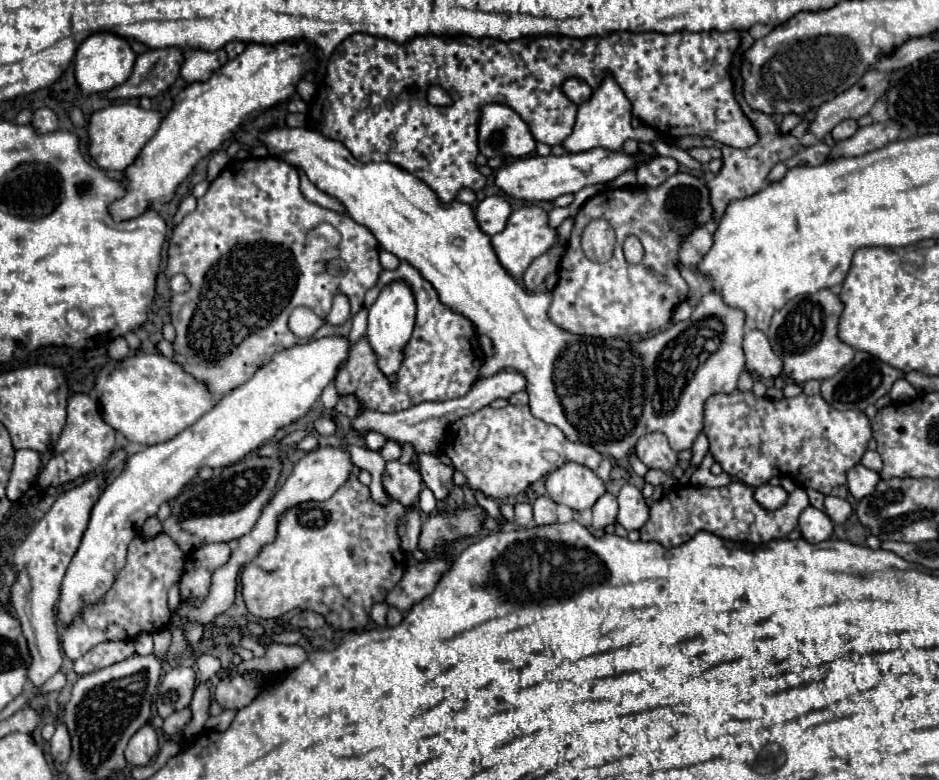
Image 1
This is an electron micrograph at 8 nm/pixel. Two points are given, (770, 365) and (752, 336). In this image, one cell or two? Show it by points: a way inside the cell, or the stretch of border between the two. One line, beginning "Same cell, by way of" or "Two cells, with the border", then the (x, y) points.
Same cell, by way of (762, 351)

